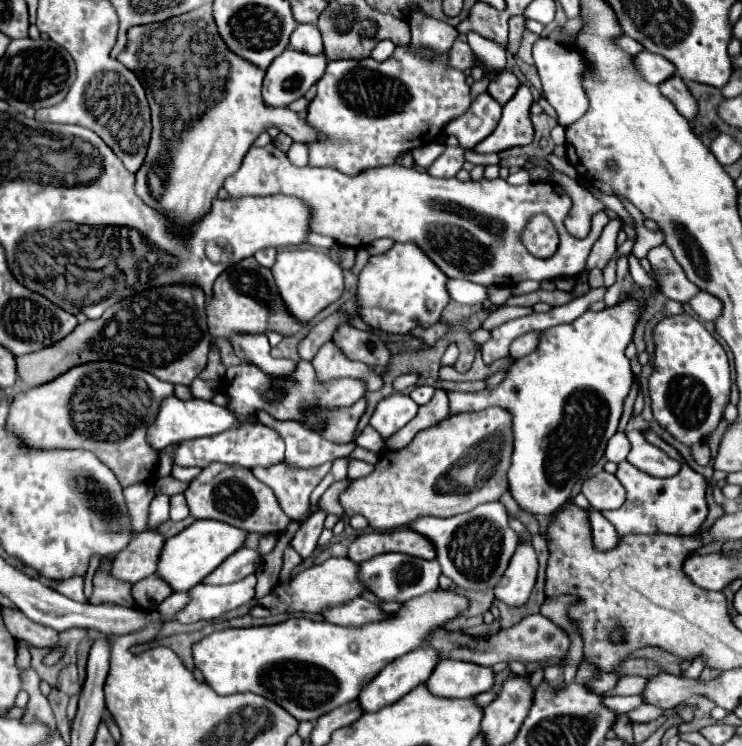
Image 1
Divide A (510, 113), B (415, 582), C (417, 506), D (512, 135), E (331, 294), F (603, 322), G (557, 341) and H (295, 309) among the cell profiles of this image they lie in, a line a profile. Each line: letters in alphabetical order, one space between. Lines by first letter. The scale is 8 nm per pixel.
A D
B
C
E H
F G

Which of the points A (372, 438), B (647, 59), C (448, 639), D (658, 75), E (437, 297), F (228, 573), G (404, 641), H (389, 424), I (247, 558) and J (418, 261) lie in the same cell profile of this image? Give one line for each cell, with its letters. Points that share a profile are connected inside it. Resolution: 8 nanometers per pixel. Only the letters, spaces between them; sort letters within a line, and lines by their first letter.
A
B D
C
E J
F I
G
H

